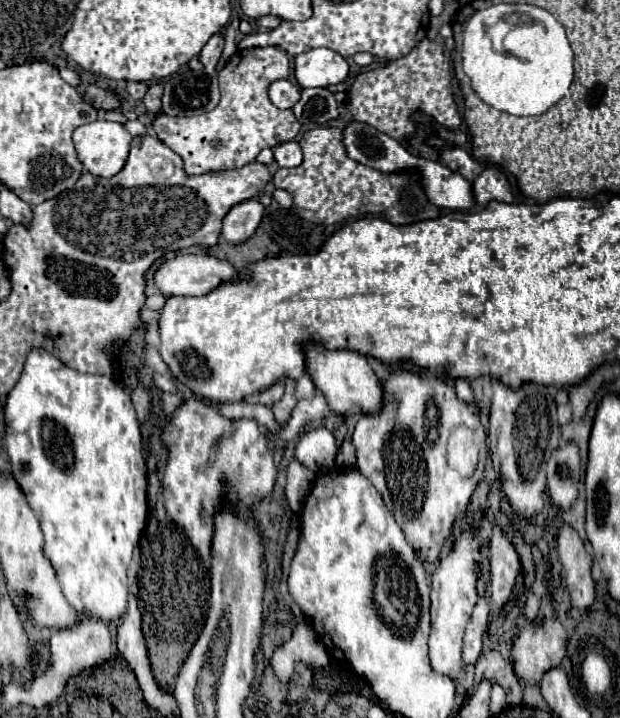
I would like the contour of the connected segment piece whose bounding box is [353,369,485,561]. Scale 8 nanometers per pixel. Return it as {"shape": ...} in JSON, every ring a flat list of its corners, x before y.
{"shape":[[399,369,391,379,381,379,383,405,379,413,361,415,355,425,353,445,357,449,359,471,383,495,387,509,395,515,407,541,427,561,435,561,457,515,467,507,483,467,477,465,471,477,461,477,447,463,447,439,455,425,467,425,485,441,485,431,473,407,459,401,445,379,431,379]]}

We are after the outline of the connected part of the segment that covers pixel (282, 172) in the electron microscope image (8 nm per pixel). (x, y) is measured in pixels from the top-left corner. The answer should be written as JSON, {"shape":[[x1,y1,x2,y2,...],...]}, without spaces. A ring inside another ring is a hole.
{"shape":[[311,129,303,135,299,145,303,149,303,163,293,169,279,169,273,175,273,185,293,195,295,209,305,221,335,225,359,215,381,215,393,225,411,225,441,215,441,209,427,199,419,171,405,169,399,173,381,173,353,161,343,143,343,129]]}

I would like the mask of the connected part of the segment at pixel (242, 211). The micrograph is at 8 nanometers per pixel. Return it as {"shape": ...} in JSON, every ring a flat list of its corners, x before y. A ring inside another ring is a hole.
{"shape":[[249,199,245,203,239,203,223,219,223,237,225,237,225,241,229,245,245,243,257,231,261,219,263,219,263,205,257,199]]}

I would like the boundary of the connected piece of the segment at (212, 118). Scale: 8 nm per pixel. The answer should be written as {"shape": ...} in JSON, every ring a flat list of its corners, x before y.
{"shape":[[279,47,239,49,223,71,219,71,221,101,213,111,197,117,159,115,153,121,153,129,157,137,183,159,189,175,241,169,253,163,261,149,291,141,301,129,293,111,277,109,267,97,269,83,275,79,285,79,287,75,289,59]]}

